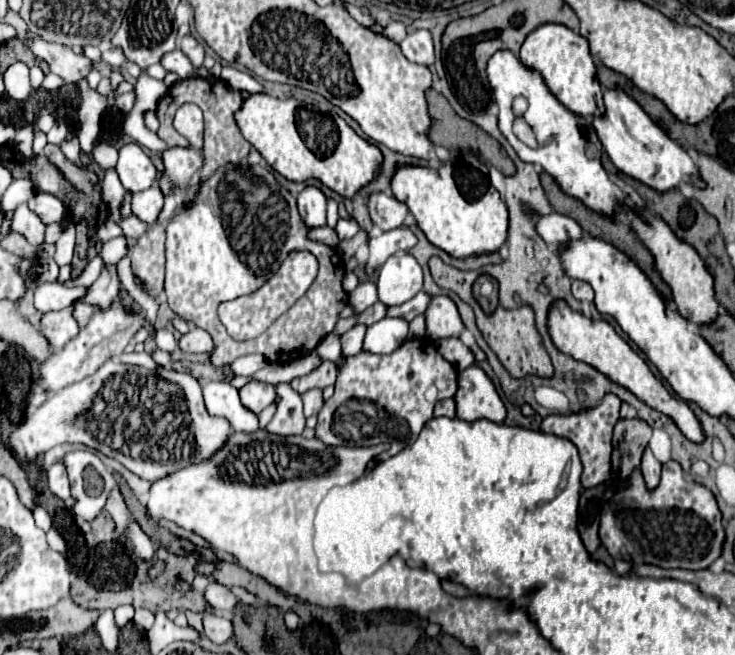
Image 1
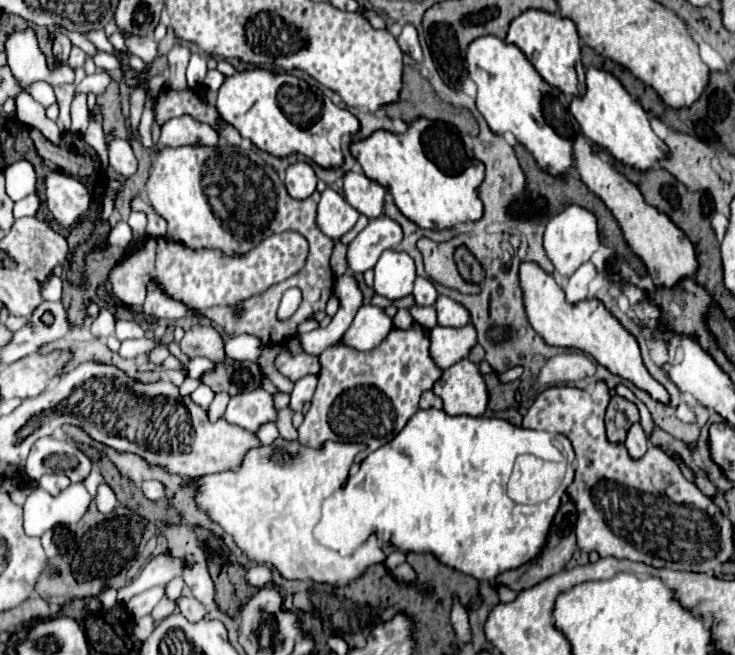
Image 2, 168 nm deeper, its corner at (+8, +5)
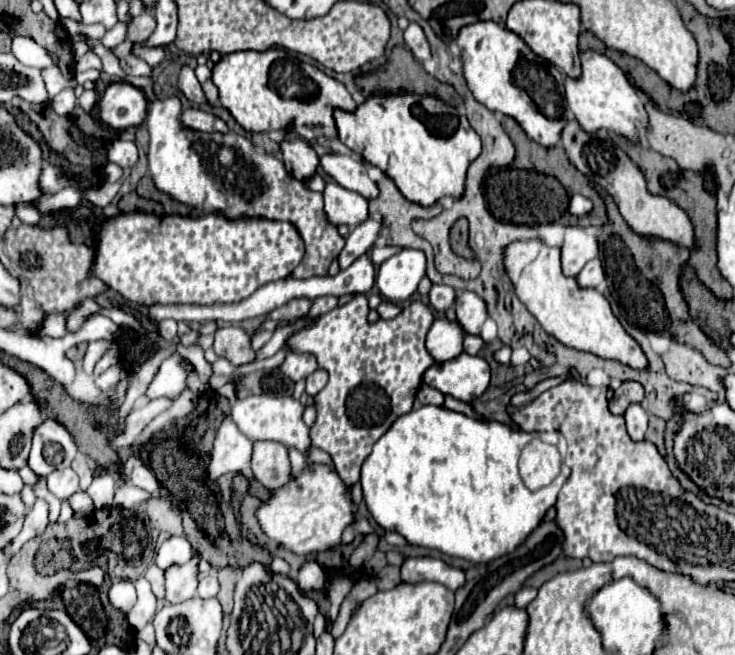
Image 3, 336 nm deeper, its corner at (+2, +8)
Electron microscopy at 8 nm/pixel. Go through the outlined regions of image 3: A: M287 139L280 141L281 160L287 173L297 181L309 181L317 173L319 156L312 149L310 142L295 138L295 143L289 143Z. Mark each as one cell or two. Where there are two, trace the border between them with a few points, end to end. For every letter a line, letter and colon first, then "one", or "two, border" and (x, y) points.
A: one

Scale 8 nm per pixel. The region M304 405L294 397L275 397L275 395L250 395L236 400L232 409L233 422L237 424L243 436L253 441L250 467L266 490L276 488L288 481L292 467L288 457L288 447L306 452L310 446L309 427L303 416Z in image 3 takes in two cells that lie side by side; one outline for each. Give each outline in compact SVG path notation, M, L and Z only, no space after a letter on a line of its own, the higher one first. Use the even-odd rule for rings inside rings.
M250 395L236 400L232 409L233 422L237 424L239 431L243 432L251 441L273 440L295 447L301 452L306 452L310 446L309 427L305 424L303 416L304 405L294 397L275 397L275 395Z
M273 440L254 441L250 467L254 478L257 478L266 490L283 485L293 473L288 446Z

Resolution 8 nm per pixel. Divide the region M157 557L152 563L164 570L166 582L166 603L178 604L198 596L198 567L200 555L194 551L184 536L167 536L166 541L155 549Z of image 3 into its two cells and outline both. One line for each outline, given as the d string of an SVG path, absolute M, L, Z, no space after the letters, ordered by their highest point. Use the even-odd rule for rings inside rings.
M167 536L166 541L154 552L157 553L157 557L152 559L152 563L163 570L184 565L197 554L184 536Z
M200 555L181 566L164 570L166 603L178 604L198 596L198 567Z

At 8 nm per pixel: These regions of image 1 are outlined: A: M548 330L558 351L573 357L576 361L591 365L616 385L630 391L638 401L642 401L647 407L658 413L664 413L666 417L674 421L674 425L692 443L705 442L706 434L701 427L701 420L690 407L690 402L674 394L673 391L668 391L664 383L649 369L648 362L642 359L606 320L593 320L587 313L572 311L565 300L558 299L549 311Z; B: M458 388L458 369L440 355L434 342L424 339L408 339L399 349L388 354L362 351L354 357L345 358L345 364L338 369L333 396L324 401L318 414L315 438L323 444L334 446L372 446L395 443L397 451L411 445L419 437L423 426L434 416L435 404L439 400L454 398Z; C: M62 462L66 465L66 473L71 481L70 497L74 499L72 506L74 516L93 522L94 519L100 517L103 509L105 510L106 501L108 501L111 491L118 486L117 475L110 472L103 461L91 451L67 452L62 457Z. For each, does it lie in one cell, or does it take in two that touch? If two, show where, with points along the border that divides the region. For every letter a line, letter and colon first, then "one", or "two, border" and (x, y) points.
A: one
B: one
C: one

